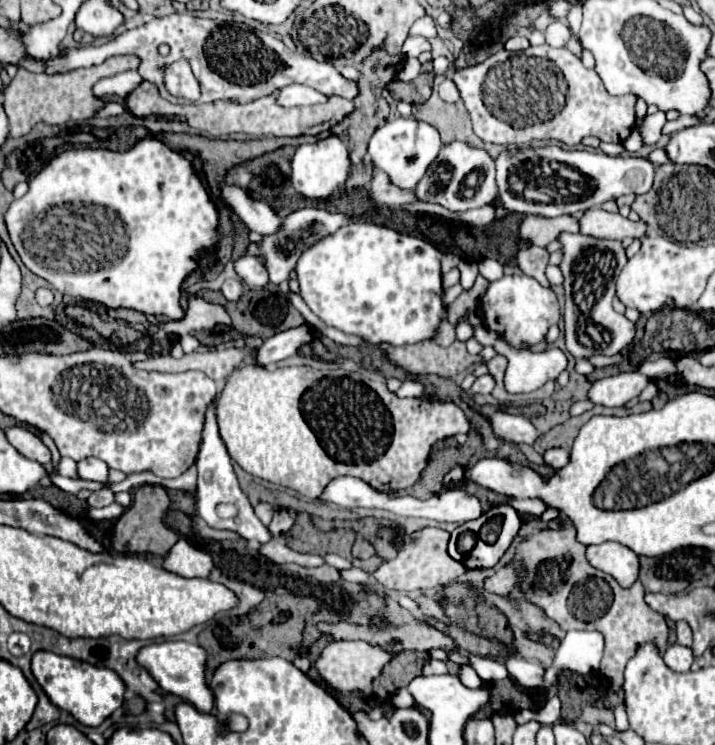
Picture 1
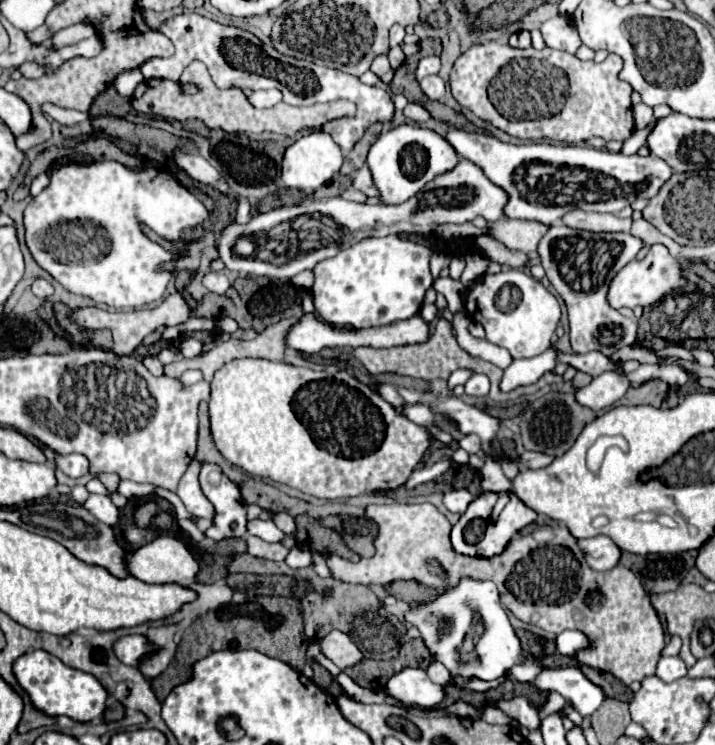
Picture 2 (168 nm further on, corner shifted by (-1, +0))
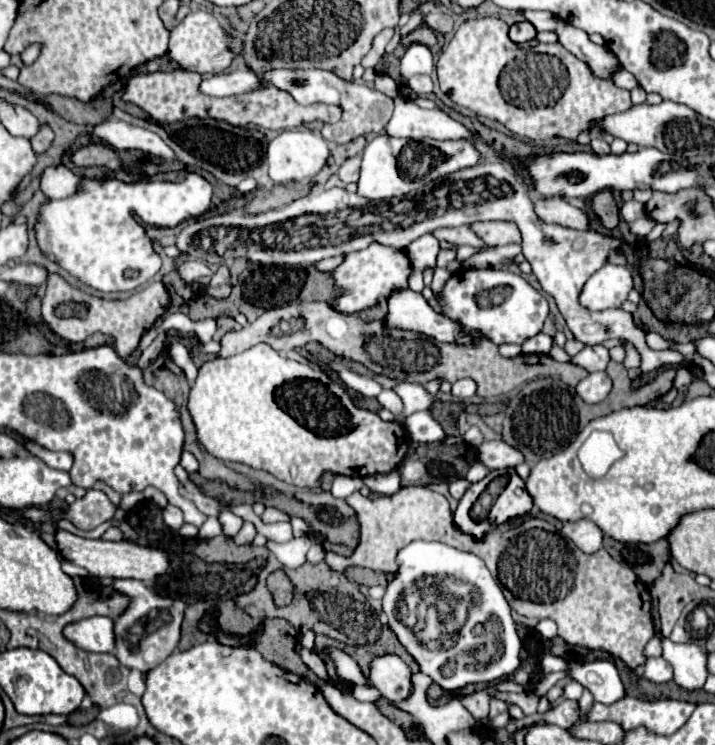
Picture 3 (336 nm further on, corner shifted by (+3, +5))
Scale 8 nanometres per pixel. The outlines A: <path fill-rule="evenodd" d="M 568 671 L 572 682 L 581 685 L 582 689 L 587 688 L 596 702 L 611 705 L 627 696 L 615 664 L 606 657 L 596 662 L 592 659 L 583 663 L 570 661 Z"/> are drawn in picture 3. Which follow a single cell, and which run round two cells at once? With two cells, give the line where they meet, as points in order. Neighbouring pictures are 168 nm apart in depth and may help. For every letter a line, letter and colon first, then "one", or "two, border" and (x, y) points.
A: one

